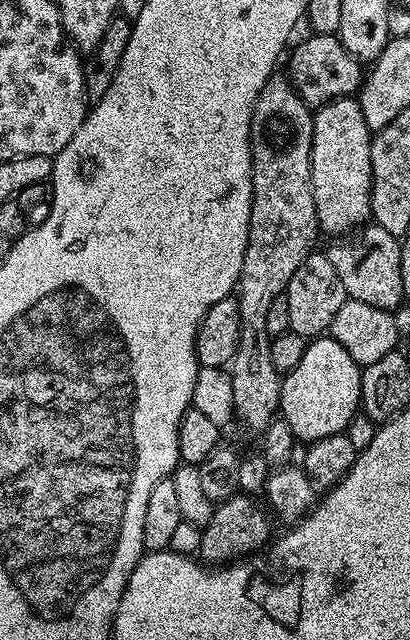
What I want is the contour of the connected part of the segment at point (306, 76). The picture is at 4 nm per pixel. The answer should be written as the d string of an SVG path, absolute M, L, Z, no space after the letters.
M311 34L311 39L306 39L294 52L291 50L290 55L290 72L288 78L294 85L294 90L298 96L303 99L311 109L317 109L329 103L331 99L344 99L353 96L355 92L361 88L364 82L364 67L361 62L354 59L353 56L346 51L337 34L319 35Z

